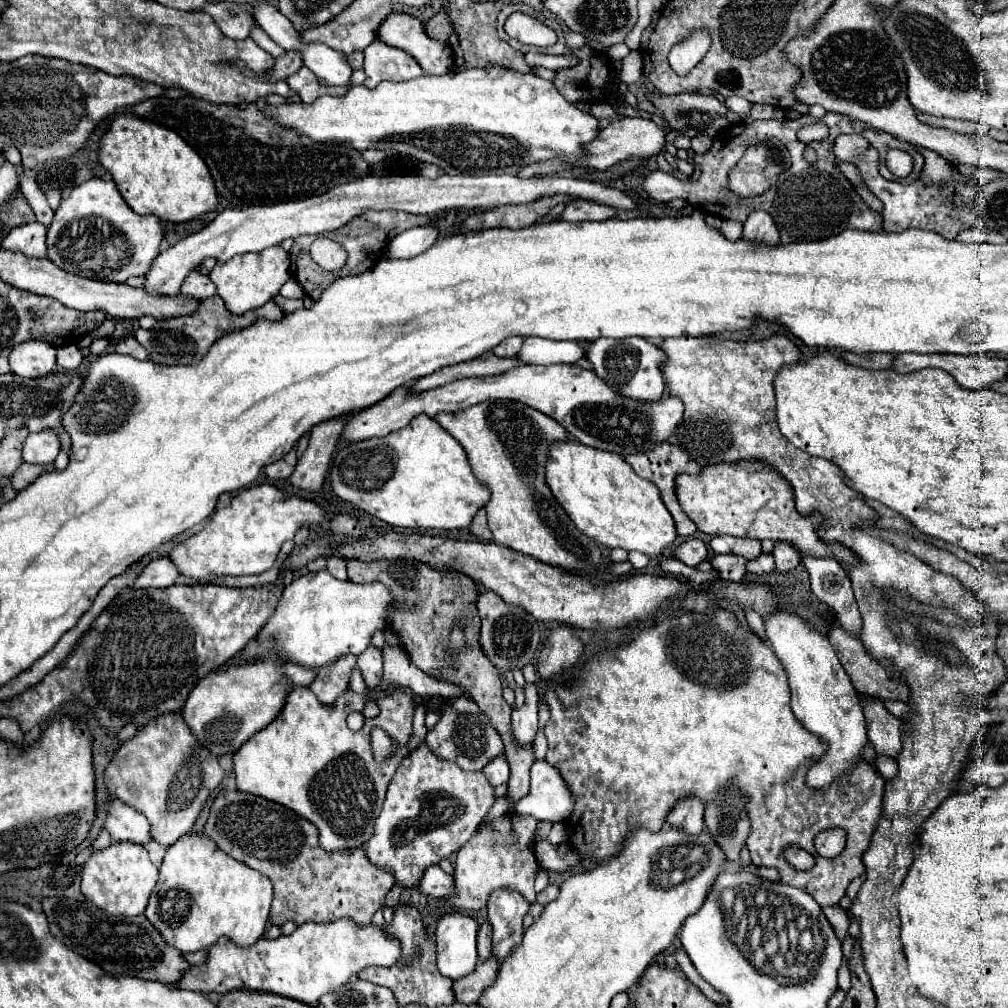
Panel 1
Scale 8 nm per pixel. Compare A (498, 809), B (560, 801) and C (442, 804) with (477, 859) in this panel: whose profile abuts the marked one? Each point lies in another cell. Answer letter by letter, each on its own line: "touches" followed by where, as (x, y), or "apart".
A: touches (493, 820)
B: touches (526, 816)
C: touches (467, 841)

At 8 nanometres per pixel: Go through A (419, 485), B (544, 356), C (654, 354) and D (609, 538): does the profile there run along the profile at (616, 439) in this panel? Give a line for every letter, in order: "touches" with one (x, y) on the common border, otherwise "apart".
A: touches (394, 430)
B: touches (548, 364)
C: touches (621, 392)
D: touches (597, 447)

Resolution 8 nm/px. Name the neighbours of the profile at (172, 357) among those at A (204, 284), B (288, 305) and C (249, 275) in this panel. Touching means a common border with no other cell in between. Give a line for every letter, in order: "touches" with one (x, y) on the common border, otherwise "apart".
A: touches (206, 298)
B: touches (278, 306)
C: touches (241, 313)

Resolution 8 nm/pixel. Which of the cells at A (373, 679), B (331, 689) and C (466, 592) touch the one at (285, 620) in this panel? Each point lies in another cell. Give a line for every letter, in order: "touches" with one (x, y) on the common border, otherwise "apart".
A: touches (363, 651)
B: touches (336, 660)
C: touches (387, 588)

